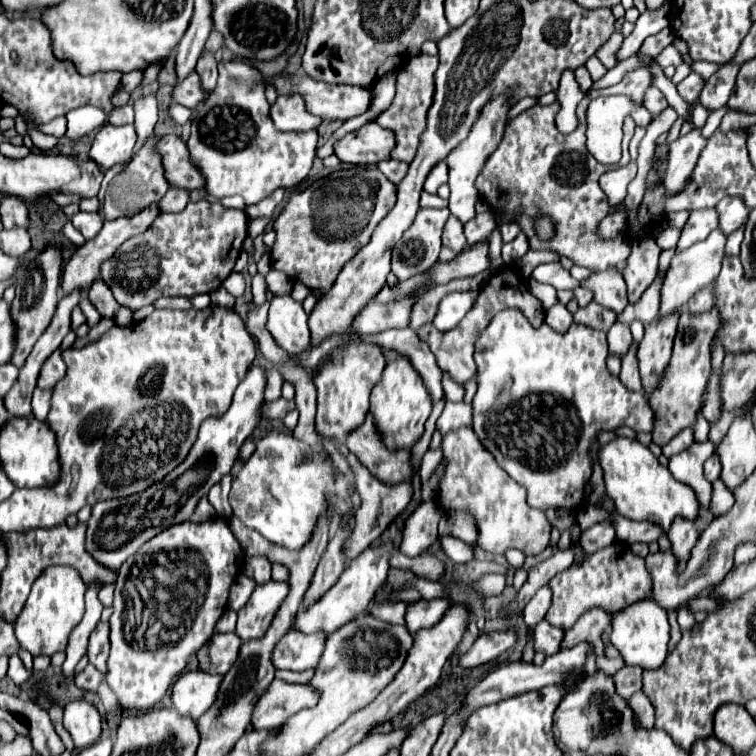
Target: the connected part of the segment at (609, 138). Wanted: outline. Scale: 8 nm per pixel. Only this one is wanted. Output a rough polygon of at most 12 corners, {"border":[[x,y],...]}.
{"border":[[623,95],[587,109],[587,149],[599,163],[621,159],[626,112],[646,127],[653,116]]}

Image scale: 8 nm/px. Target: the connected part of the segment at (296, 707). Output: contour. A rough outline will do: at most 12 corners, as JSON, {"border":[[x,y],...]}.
{"border":[[275,679],[253,709],[251,727],[269,731],[297,711],[319,693]]}

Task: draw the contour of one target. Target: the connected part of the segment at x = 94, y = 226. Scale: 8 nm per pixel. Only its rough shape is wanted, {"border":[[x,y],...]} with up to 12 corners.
{"border":[[99,213],[71,217],[85,239],[93,239],[103,227]]}

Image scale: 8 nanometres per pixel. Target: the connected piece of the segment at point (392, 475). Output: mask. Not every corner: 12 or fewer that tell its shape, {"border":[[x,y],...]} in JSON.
{"border":[[371,413],[345,445],[377,479],[411,477],[411,451],[389,451]]}

